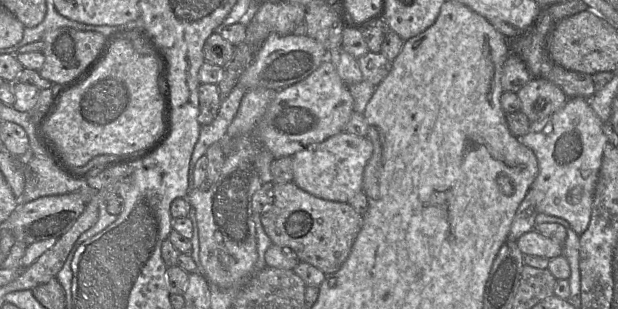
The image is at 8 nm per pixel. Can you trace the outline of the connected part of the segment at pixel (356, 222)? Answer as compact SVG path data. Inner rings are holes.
M293 181L275 183L272 204L260 213L260 221L272 243L284 249L291 249L299 261L309 263L325 275L335 273L348 258L353 243L363 226L363 216L347 202L318 198L302 189Z

